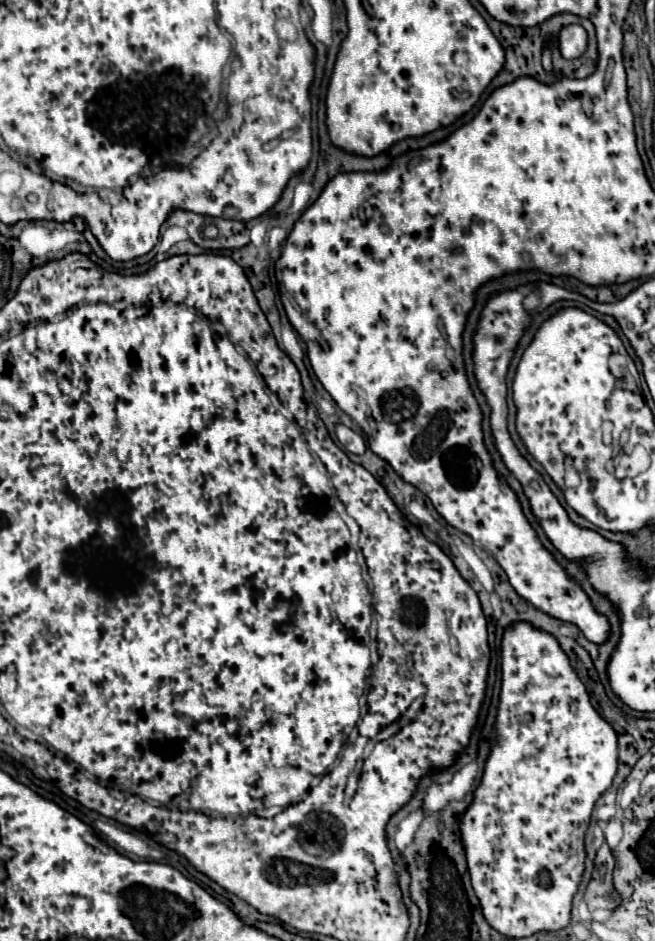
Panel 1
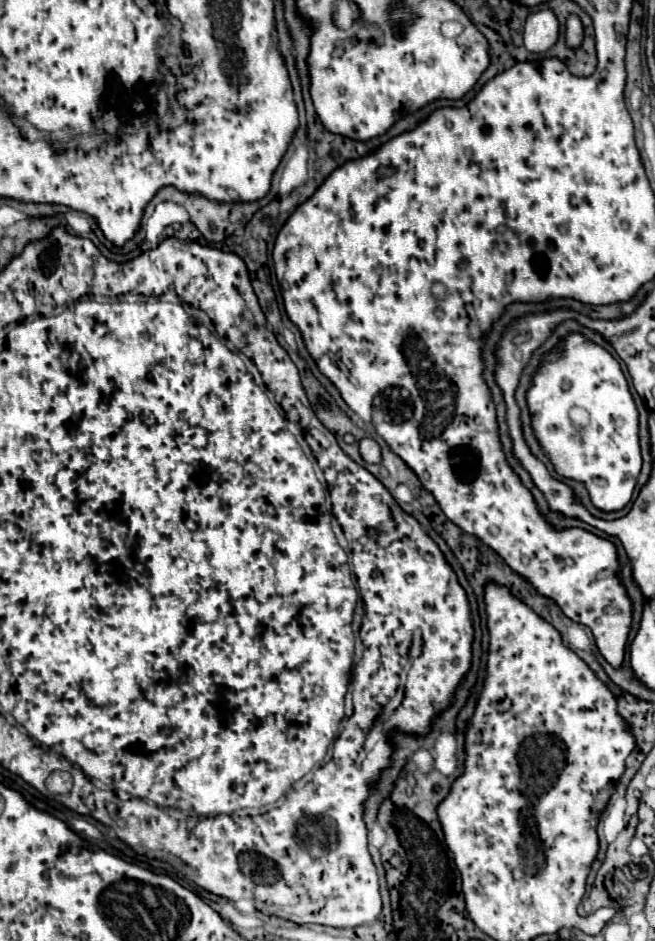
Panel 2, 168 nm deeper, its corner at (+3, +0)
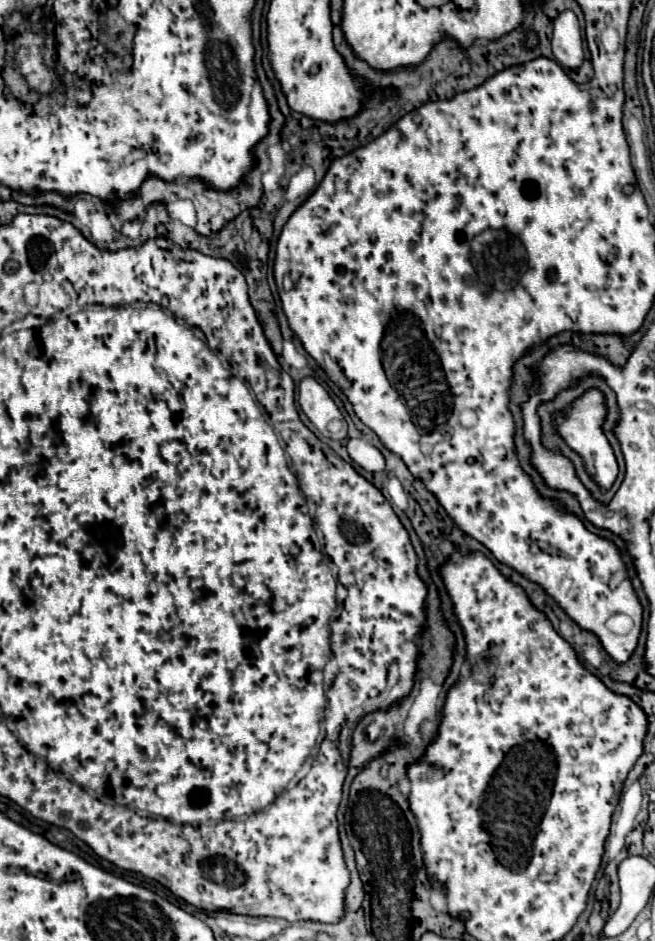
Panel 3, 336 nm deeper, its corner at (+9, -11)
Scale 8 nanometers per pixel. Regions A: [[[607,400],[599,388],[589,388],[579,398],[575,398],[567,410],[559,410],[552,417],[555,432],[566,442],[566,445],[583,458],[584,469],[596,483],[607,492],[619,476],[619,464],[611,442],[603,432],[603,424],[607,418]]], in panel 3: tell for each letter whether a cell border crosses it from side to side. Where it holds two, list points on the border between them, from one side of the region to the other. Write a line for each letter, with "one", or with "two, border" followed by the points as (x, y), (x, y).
A: one

